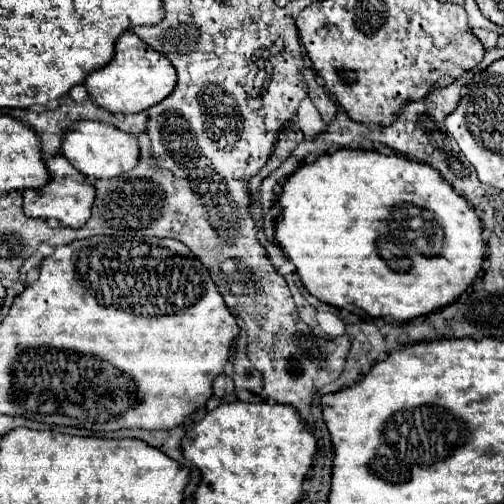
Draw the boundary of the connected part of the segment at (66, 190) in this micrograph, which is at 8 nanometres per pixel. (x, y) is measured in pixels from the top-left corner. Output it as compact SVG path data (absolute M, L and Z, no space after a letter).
M50 156L46 158L46 168L50 174L48 184L42 188L24 190L24 214L30 218L58 218L64 226L80 228L90 218L90 206L94 202L94 186L88 182L84 174L80 174L76 168L72 168L70 162L66 162L64 156Z

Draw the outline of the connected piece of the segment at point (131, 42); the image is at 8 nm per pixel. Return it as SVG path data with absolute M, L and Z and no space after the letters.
M126 30L116 40L112 60L106 66L94 70L84 84L88 88L88 96L100 108L106 108L112 114L134 114L164 100L176 86L176 72L170 60L166 60L160 52L152 50L148 44L140 42L140 38L136 38L132 30Z

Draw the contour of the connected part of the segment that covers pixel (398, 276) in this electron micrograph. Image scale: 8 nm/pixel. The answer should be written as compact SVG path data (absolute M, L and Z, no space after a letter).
M342 148L332 154L318 156L314 162L304 162L282 186L282 194L278 198L278 204L282 208L282 216L276 220L276 240L282 246L288 260L296 266L296 272L304 284L304 288L316 296L320 302L326 302L330 306L348 308L356 314L366 314L370 318L392 318L392 320L414 320L418 316L430 314L450 302L454 302L478 276L482 270L482 262L486 256L486 244L482 240L482 222L476 216L474 208L454 192L454 188L440 176L440 172L424 162L410 160L406 156L384 156L376 150L350 150Z

